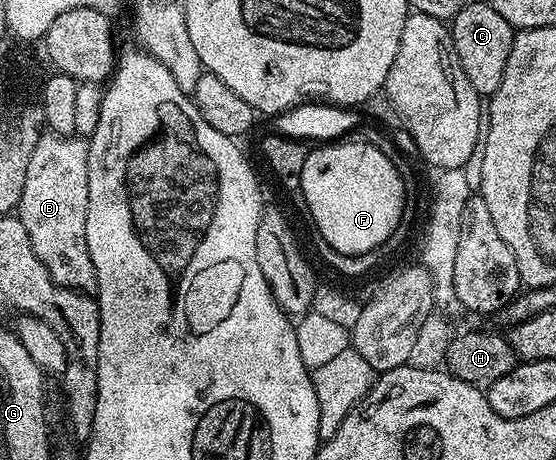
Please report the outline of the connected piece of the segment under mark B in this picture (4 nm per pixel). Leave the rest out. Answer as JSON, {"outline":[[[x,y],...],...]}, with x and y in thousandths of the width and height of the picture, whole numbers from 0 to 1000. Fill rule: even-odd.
{"outline":[[[77,289],[68,302],[41,417],[29,450],[29,470],[50,504],[58,548],[86,583],[90,607],[124,630],[162,635],[171,628],[165,557],[158,557],[155,472],[158,470],[158,330],[156,311],[140,296]]]}

